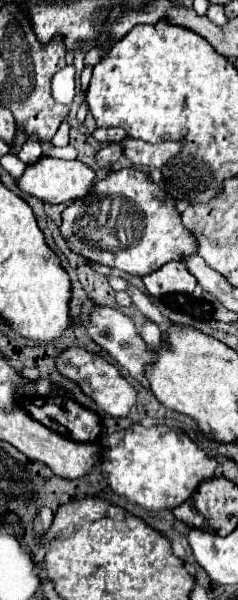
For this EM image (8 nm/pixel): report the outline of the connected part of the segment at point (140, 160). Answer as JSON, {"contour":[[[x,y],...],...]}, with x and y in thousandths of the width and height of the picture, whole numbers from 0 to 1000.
{"contour":[[[525,228],[508,235],[525,242],[525,262],[584,278],[660,278],[676,282],[718,262],[735,262],[761,252],[761,238],[744,235],[693,235],[693,238],[609,238],[592,232]]]}

